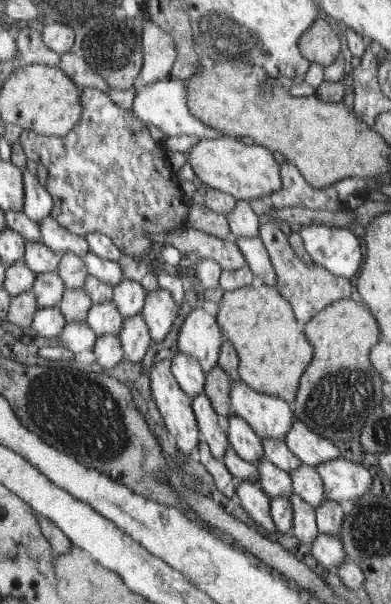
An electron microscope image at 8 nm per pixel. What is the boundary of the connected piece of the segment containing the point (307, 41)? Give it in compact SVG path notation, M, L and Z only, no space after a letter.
M318 19L298 42L298 51L322 67L332 65L342 50L340 34L332 23Z

